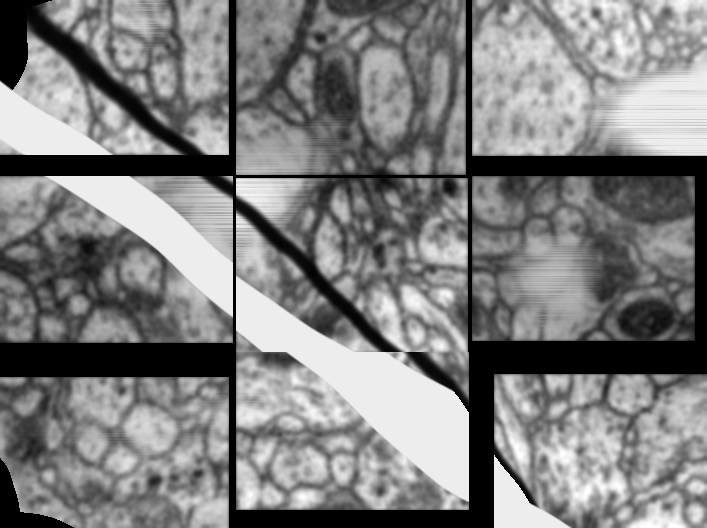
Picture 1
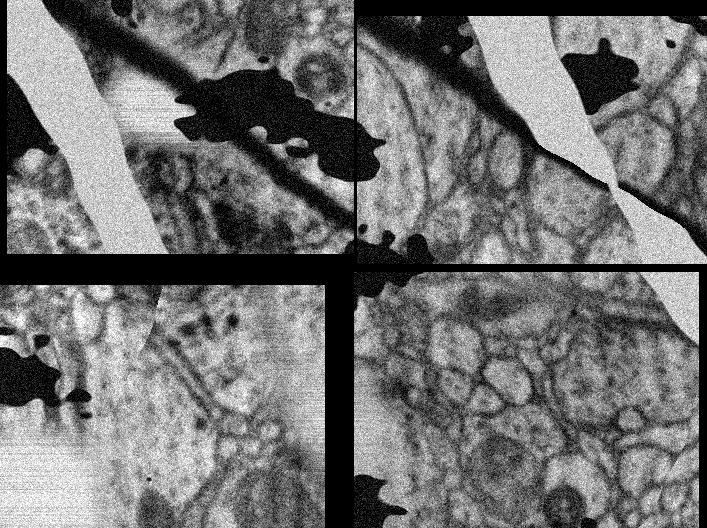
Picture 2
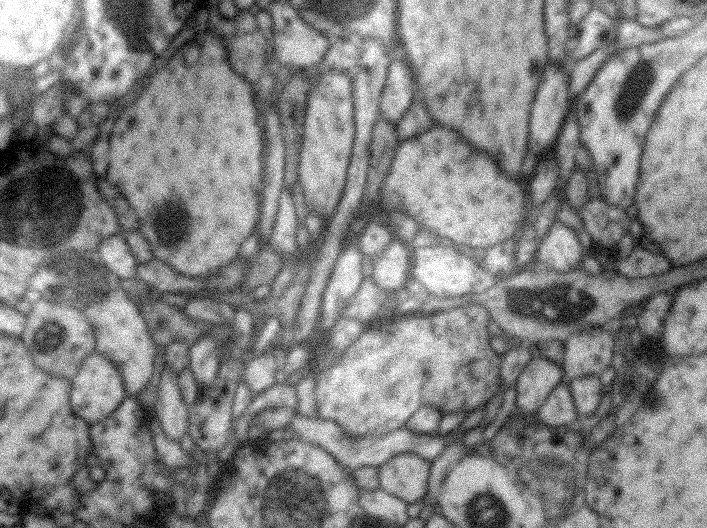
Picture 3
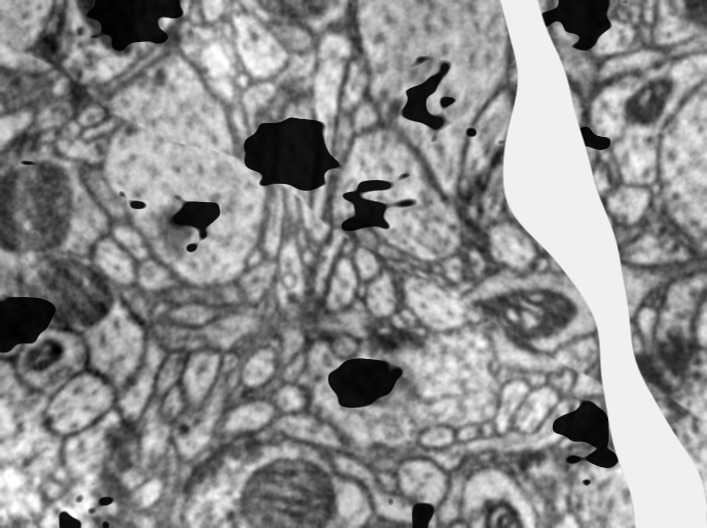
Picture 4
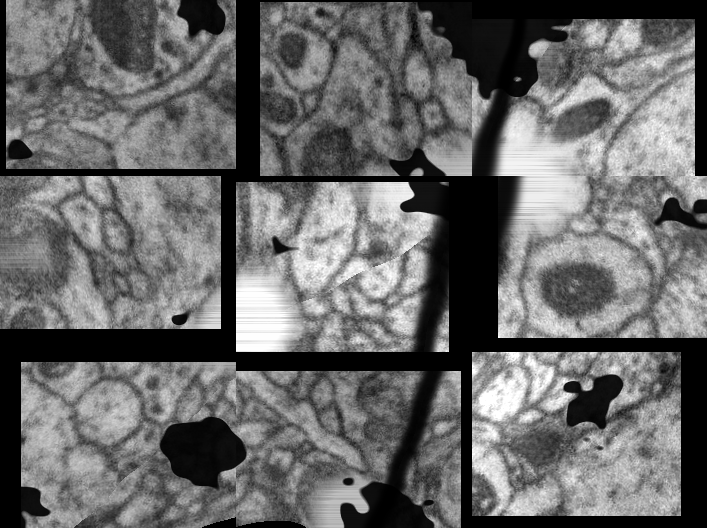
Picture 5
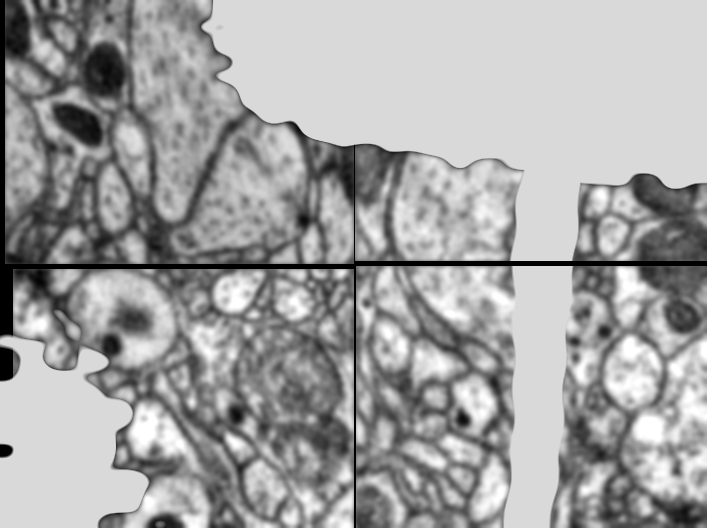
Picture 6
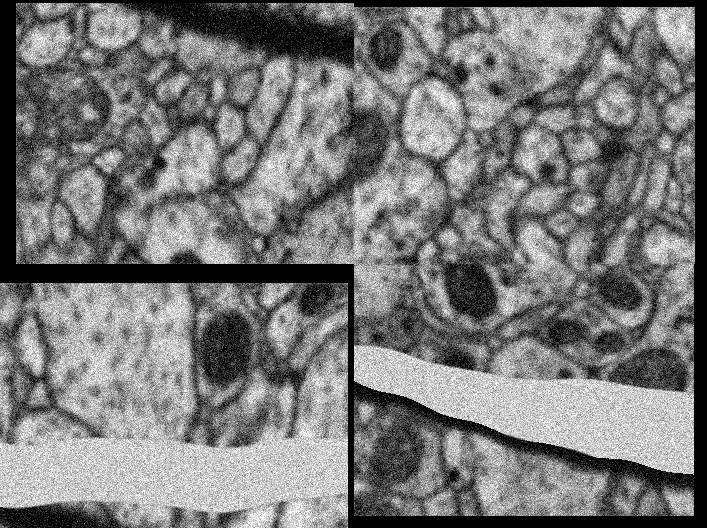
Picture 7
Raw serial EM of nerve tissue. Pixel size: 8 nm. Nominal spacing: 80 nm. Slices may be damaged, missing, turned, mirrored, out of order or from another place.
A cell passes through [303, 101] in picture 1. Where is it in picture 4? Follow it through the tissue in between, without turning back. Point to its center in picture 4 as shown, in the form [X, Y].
[355, 90]

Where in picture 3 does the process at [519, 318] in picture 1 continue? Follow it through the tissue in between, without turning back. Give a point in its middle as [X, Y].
[173, 414]

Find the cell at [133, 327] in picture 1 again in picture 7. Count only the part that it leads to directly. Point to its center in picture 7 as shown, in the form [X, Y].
[275, 82]

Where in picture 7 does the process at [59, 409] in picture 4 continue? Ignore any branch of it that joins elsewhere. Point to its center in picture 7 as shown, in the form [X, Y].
[432, 122]

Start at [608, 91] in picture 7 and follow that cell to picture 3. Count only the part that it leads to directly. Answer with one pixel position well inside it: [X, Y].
[260, 375]

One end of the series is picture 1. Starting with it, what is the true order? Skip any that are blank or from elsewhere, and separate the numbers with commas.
1, 2, 3, 4, 5, 6, 7

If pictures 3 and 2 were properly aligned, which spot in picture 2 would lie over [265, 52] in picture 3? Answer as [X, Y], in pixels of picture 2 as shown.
[65, 324]

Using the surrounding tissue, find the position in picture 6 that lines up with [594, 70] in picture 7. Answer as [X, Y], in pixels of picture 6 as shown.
[405, 305]

